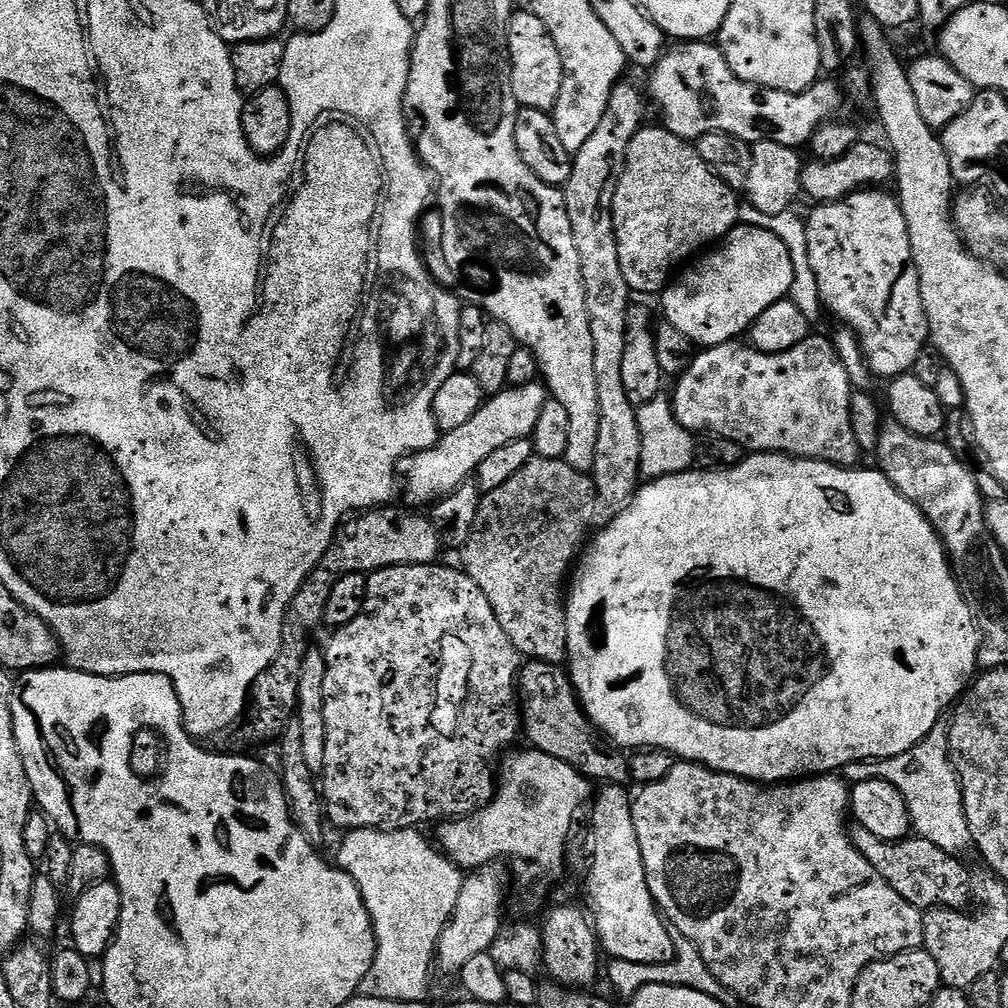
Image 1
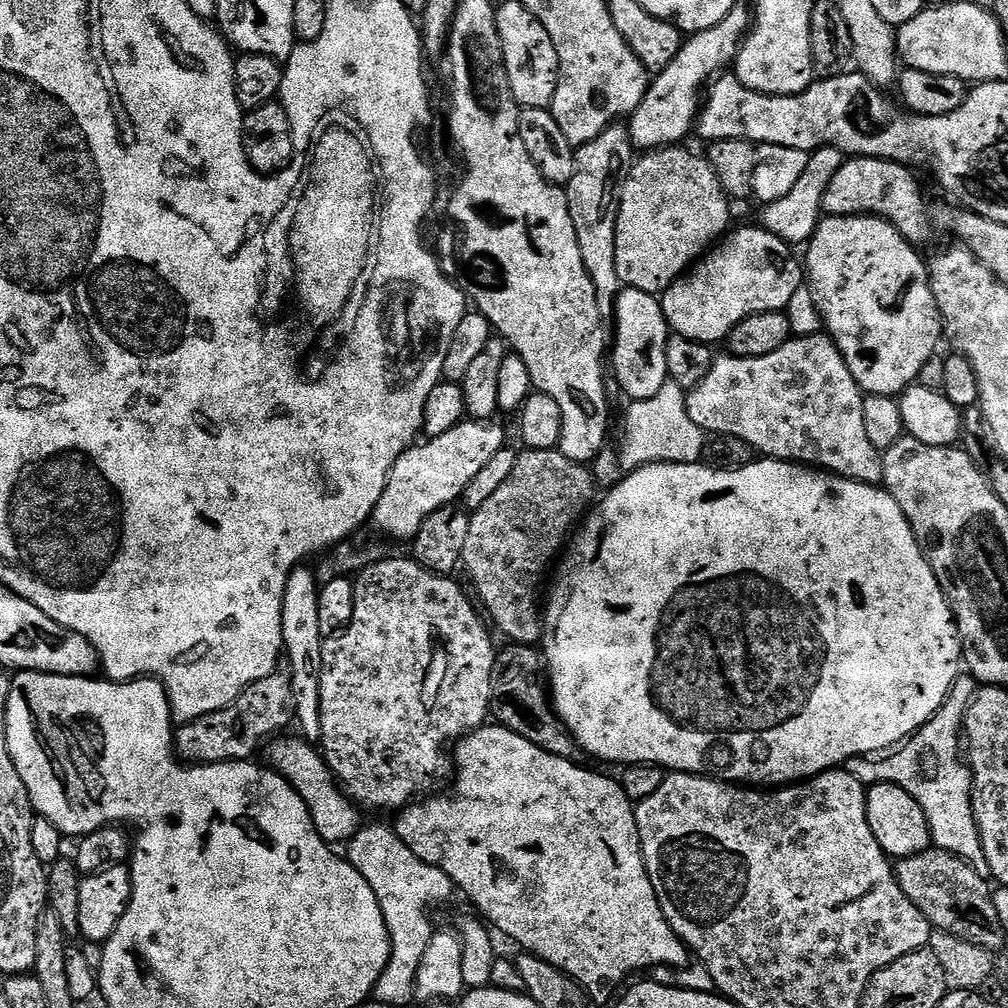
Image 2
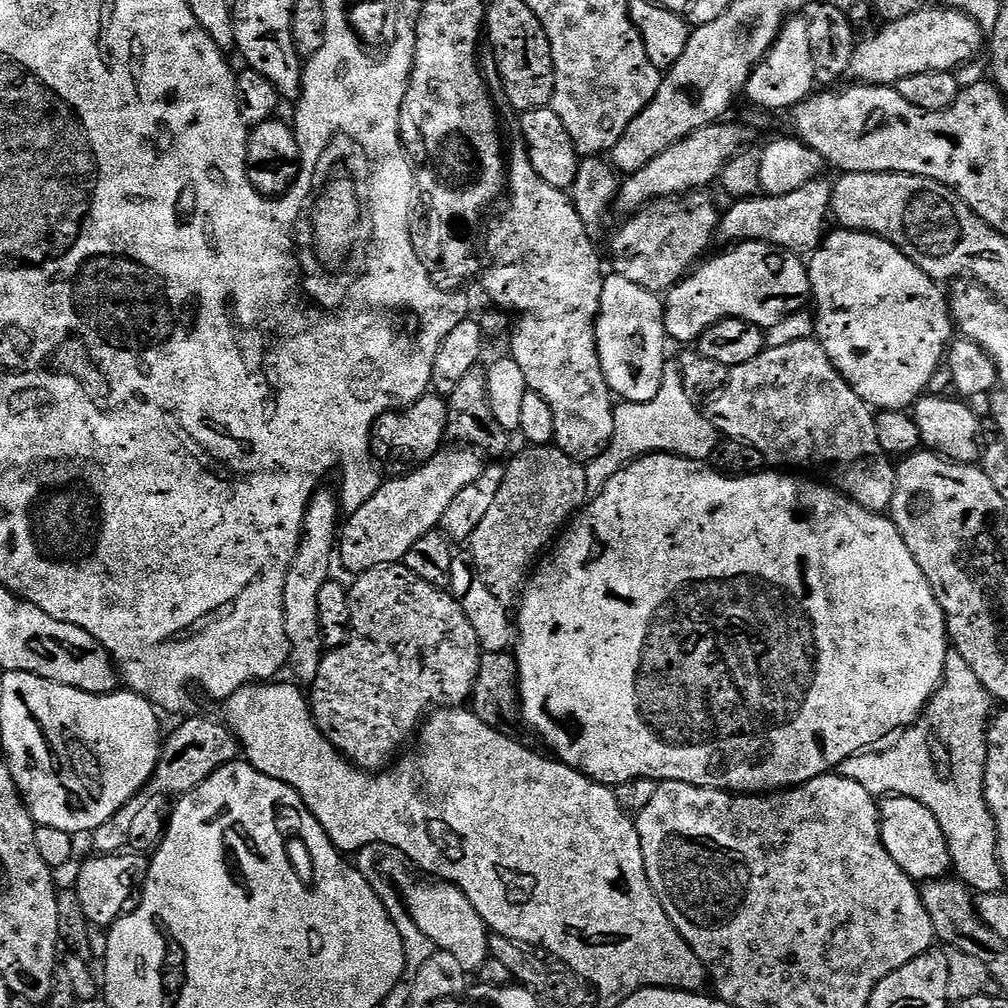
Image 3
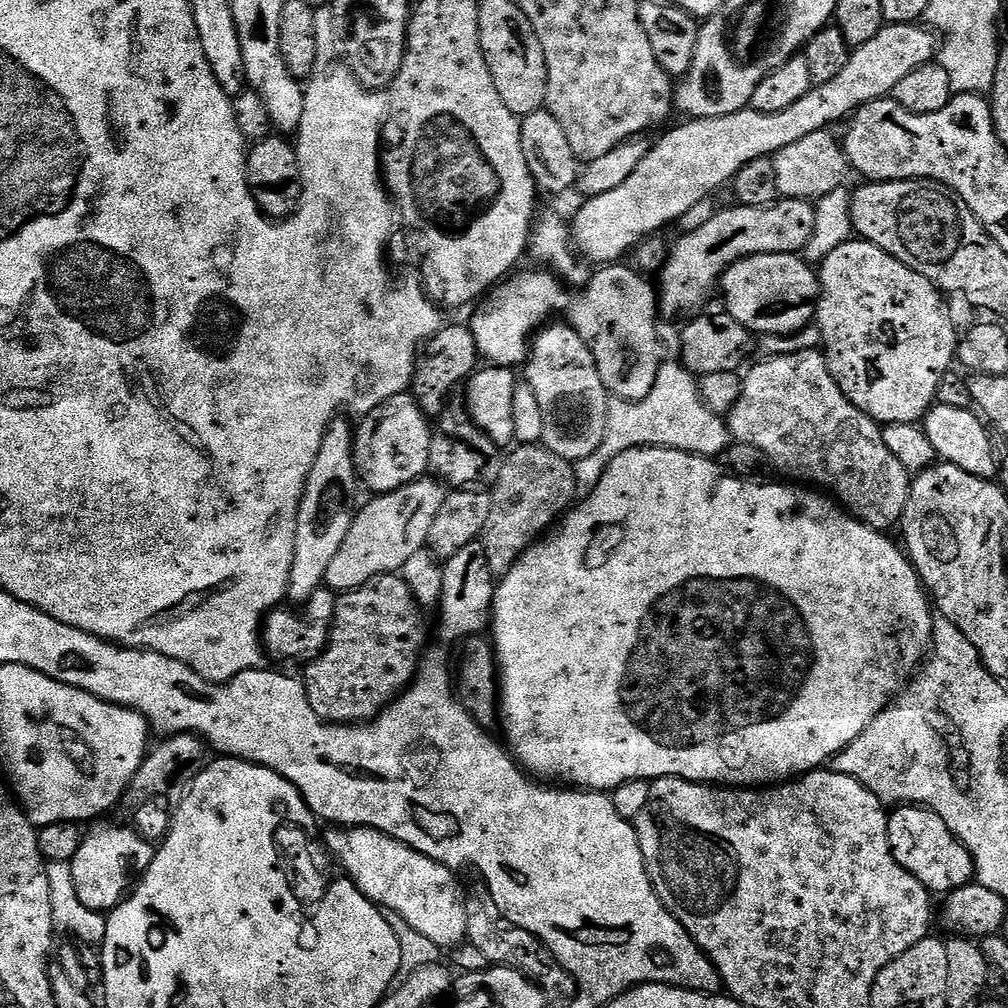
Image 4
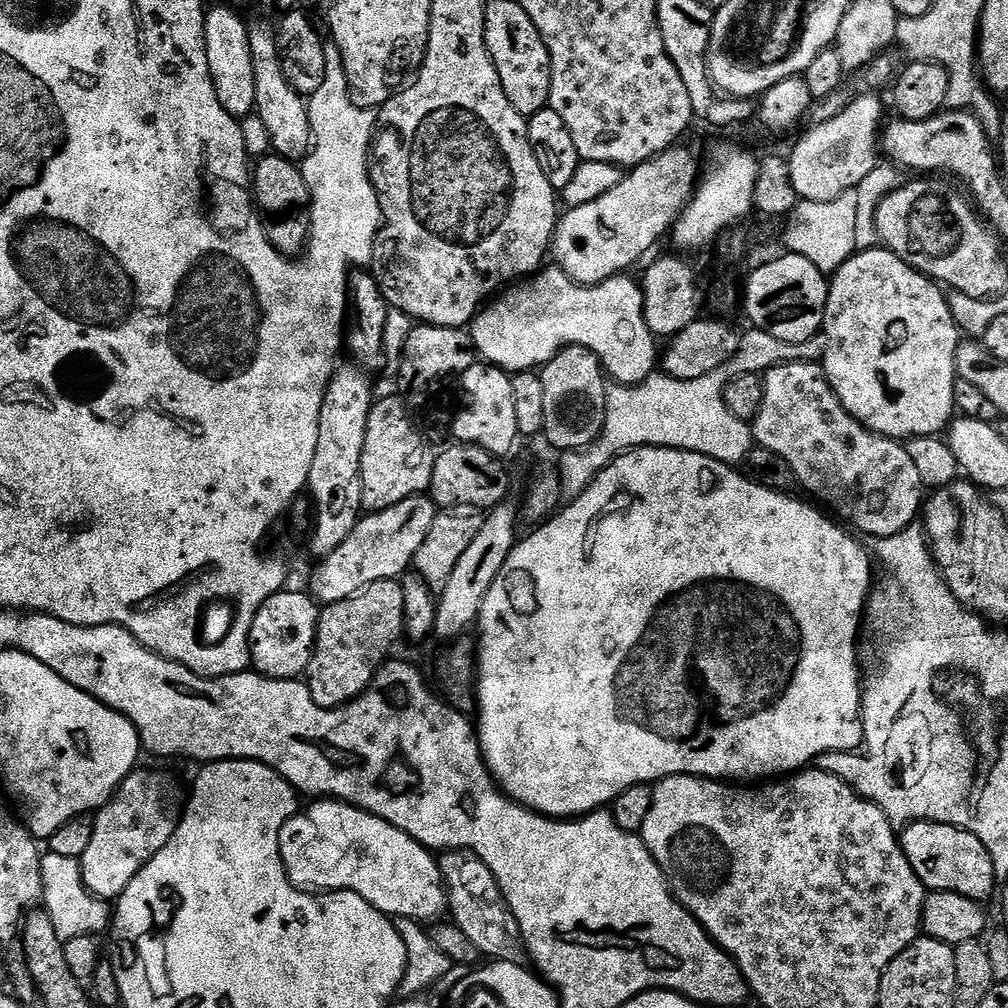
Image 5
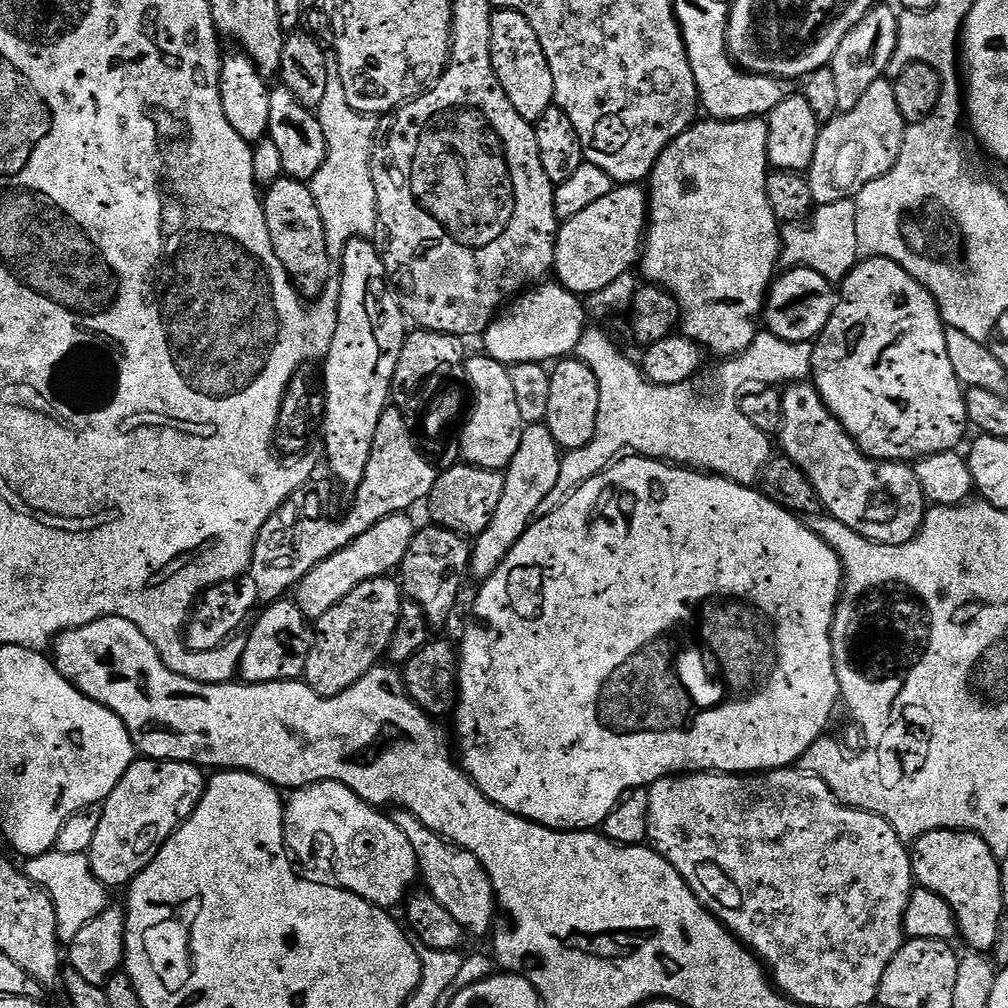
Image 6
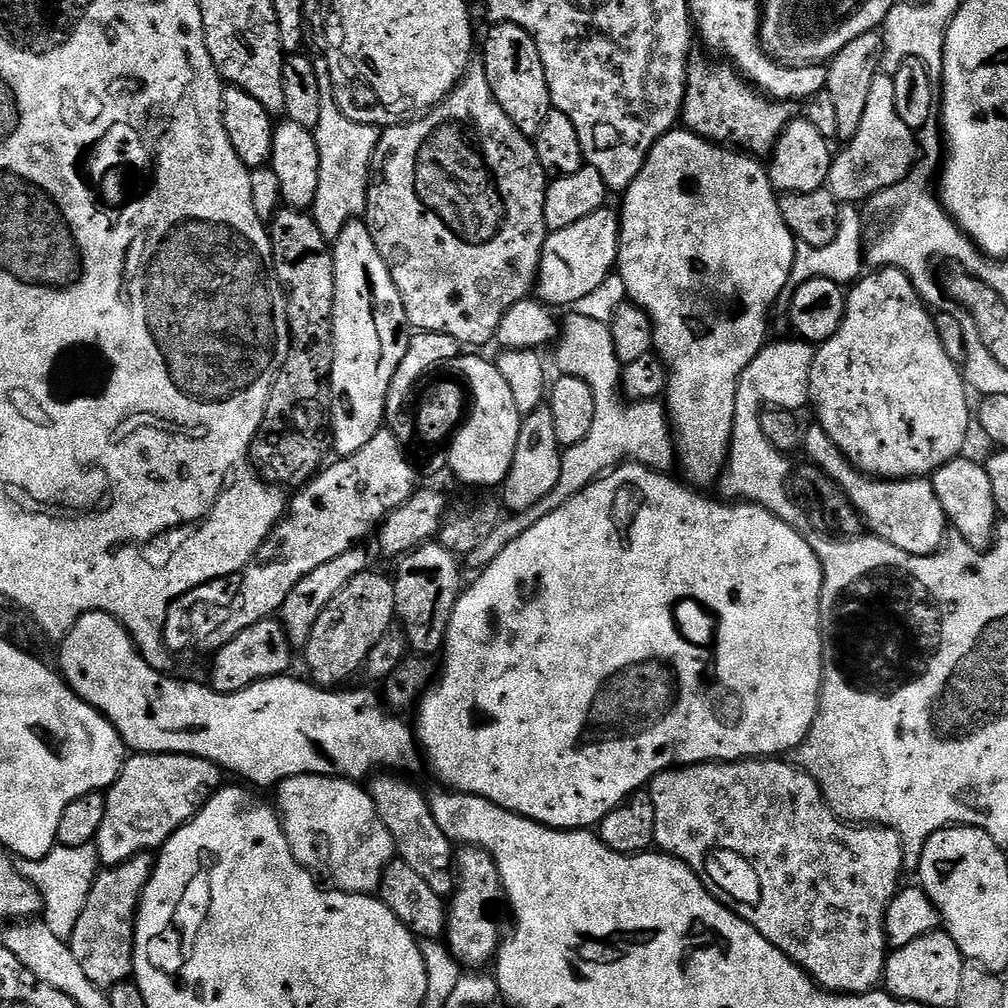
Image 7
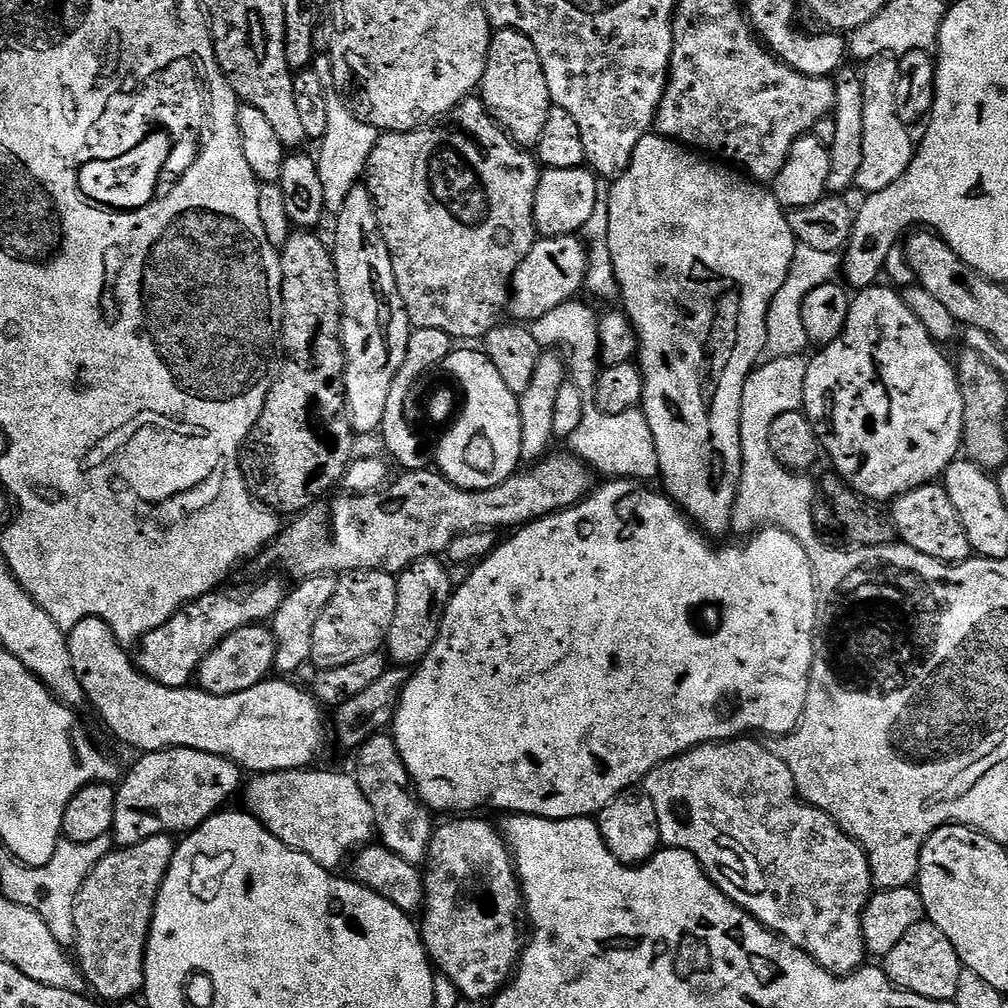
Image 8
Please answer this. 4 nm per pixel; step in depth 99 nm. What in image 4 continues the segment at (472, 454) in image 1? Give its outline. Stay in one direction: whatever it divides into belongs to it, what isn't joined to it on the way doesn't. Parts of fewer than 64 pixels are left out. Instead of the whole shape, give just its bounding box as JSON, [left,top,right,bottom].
[324,478,446,594]

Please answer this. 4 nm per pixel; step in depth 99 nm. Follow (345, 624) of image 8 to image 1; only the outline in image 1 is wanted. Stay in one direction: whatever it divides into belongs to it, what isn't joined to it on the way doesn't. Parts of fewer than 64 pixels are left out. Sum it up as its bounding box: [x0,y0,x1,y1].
[322,562,522,832]

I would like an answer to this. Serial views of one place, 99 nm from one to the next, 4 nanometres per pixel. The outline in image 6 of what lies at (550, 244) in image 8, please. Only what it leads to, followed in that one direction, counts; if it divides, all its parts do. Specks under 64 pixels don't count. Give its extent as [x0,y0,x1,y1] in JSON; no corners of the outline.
[555,186,648,298]

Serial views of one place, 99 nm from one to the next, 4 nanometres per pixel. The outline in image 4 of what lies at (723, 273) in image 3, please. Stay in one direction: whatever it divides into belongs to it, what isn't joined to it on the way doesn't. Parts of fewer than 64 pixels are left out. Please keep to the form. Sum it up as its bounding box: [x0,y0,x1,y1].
[723,254,820,336]

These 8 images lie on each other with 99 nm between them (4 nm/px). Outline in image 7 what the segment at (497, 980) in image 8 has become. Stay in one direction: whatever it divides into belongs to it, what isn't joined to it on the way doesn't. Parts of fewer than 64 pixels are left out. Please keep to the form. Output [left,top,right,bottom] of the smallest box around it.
[446,846,506,970]

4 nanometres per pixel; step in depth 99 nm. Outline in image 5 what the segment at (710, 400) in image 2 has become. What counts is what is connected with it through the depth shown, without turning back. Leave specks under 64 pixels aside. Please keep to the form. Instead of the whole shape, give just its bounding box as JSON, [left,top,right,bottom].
[750,363,926,538]

